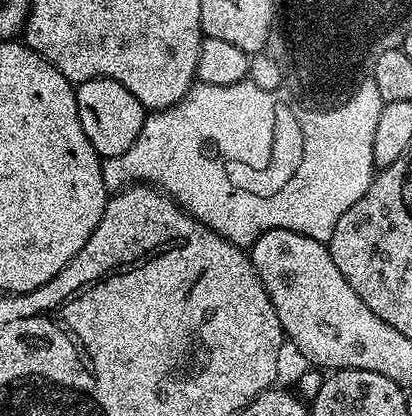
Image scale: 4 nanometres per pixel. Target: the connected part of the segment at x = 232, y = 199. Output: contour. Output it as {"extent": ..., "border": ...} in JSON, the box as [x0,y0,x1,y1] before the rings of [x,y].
{"extent":[103,80,384,248],"border":[[[249,80],[229,84],[228,86],[204,86],[196,84],[190,92],[179,102],[174,102],[169,108],[148,113],[143,119],[143,127],[137,136],[137,140],[121,156],[108,158],[103,162],[103,179],[108,191],[118,192],[132,184],[142,180],[146,185],[156,187],[169,195],[180,208],[192,214],[201,224],[205,224],[213,232],[220,234],[225,240],[229,240],[235,246],[250,248],[259,237],[270,230],[292,230],[301,236],[309,236],[313,240],[324,244],[330,243],[333,236],[333,228],[337,228],[337,220],[341,220],[344,212],[349,212],[361,196],[369,188],[369,184],[375,178],[377,167],[373,160],[373,132],[377,132],[377,116],[381,116],[381,108],[384,102],[381,100],[381,92],[377,92],[377,84],[373,80],[363,82],[359,87],[354,87],[353,93],[348,97],[344,110],[325,114],[303,114],[294,103],[284,94],[282,89],[266,90],[257,88]]]}

